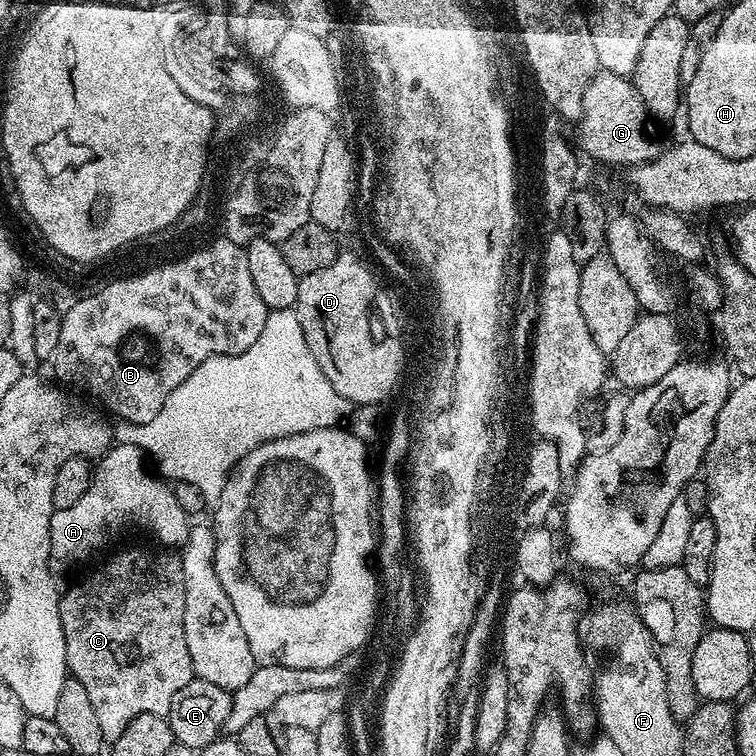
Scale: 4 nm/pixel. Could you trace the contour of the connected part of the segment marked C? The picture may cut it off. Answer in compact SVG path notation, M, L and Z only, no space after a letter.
M128 548L125 552L120 552L117 556L112 556L97 572L89 574L85 580L77 582L73 588L64 588L60 597L60 617L62 618L62 634L66 638L66 662L71 679L82 682L86 689L90 702L94 705L94 714L98 718L98 727L102 729L102 738L105 742L111 742L138 718L138 714L158 714L167 716L170 710L170 702L174 702L174 694L182 690L194 679L192 663L190 662L190 649L186 647L186 630L184 629L184 611L186 610L186 598L184 597L184 579L180 569L179 555L168 550L156 550L151 552L148 548Z

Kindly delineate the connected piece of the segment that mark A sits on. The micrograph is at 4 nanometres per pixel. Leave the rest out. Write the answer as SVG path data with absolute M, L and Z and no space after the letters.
M123 442L113 443L112 447L95 461L92 470L92 481L90 482L90 486L86 486L86 494L82 494L82 498L78 498L78 502L74 502L74 506L69 506L67 510L53 511L52 517L50 518L50 554L48 555L48 565L50 566L53 576L63 578L63 576L66 575L67 572L75 566L75 564L82 563L83 560L91 554L91 552L98 551L99 548L115 534L115 532L120 532L123 528L141 528L142 531L149 532L149 534L152 535L158 543L160 543L157 545L163 546L168 550L176 550L184 545L186 538L188 537L188 529L190 527L188 515L184 513L182 506L178 506L178 498L174 498L171 487L169 487L169 485L165 483L159 475L153 474L153 476L151 476L151 474L148 473L148 468L144 465L144 460L146 461L146 453L138 446Z

